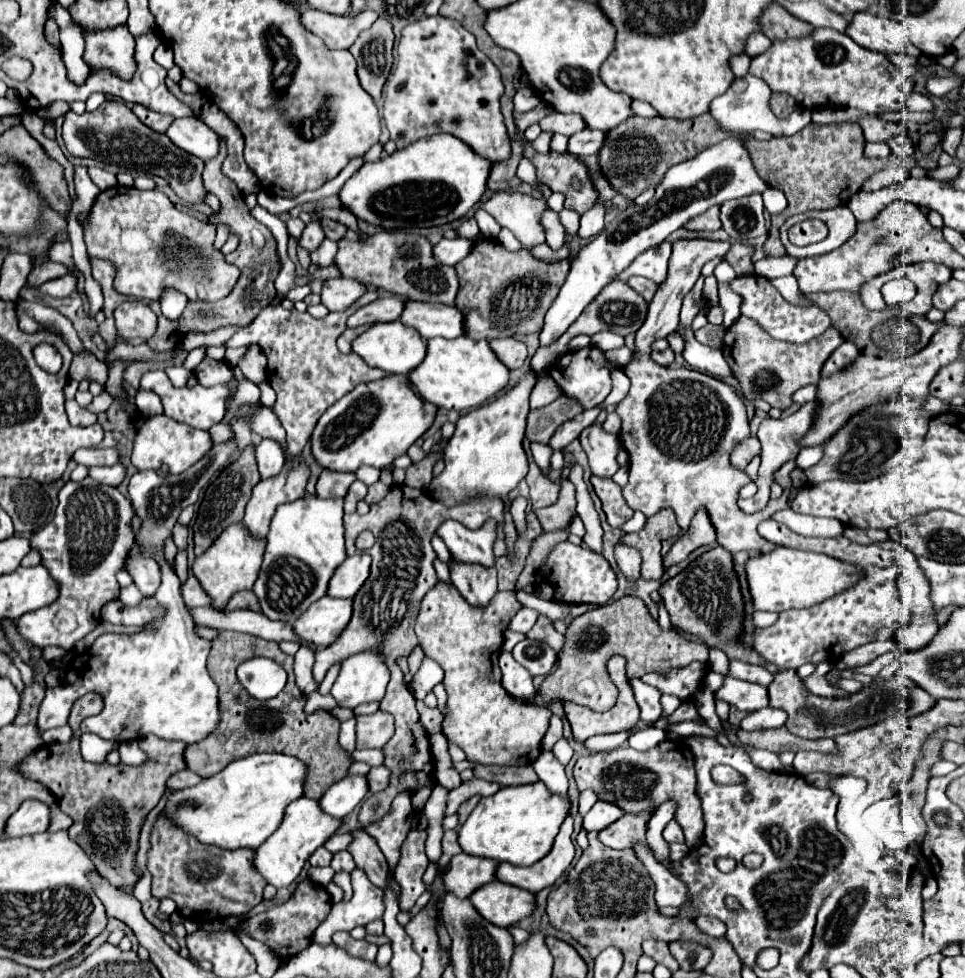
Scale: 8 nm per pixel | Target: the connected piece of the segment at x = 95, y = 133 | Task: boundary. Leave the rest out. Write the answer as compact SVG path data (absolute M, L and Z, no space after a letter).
M104 101L96 111L84 111L82 115L68 111L64 115L62 137L70 155L92 157L128 171L140 169L150 175L158 175L166 179L174 193L188 203L200 203L206 195L206 189L202 187L202 159L178 149L164 133L148 129L124 101Z

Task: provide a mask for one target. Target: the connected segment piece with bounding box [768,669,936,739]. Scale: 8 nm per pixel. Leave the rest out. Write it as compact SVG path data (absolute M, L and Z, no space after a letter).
M782 669L774 675L774 681L768 685L770 707L784 709L788 713L788 731L804 737L804 739L822 739L850 733L854 729L876 725L888 717L906 715L916 717L918 713L926 713L926 709L934 707L934 697L930 697L924 689L914 685L908 677L896 673L888 679L878 679L874 683L864 685L862 691L846 697L820 697L810 693L802 679L796 675L796 669Z

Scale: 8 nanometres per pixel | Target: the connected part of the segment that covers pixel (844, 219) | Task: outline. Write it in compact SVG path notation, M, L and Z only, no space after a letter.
M838 207L838 209L819 210L814 217L825 222L829 235L821 242L810 244L804 247L796 247L788 241L788 229L798 223L800 219L806 219L806 213L802 215L792 215L786 219L786 223L780 227L780 237L786 247L786 253L792 257L814 257L830 252L845 243L856 231L856 219L850 213L848 207Z

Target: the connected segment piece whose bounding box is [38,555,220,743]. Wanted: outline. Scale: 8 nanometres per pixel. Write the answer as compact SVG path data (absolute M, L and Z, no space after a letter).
M158 555L156 561L162 565L162 585L154 599L166 607L166 615L148 623L148 627L154 627L152 631L136 635L108 633L98 637L86 653L74 657L66 669L66 681L54 689L46 689L46 697L38 709L38 727L42 731L66 725L72 703L84 693L96 691L104 697L104 709L100 715L82 721L82 733L94 733L120 743L140 739L148 733L168 741L194 743L214 733L220 709L216 683L206 671L210 641L194 633L196 625L184 607L174 569L166 565L164 555Z

